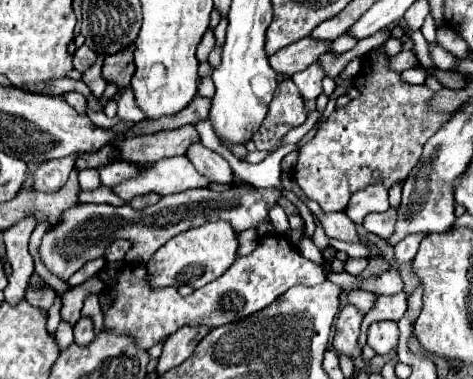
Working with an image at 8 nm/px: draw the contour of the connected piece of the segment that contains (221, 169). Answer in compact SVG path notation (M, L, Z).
M192 144L190 146L188 160L210 182L220 182L220 184L228 184L228 186L234 184L234 172L232 172L230 164L220 154L204 148L202 144Z

